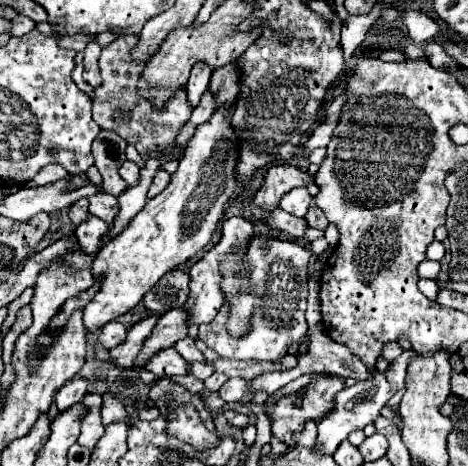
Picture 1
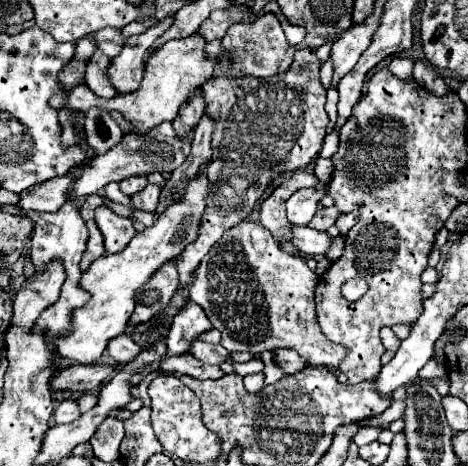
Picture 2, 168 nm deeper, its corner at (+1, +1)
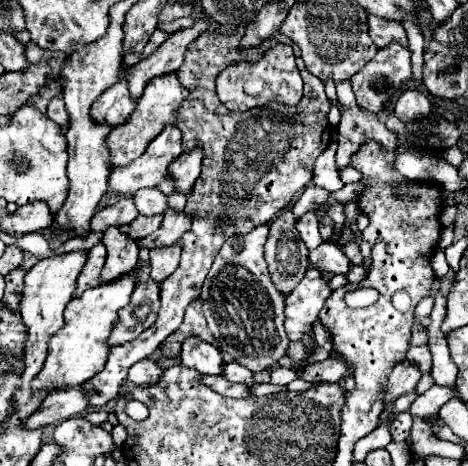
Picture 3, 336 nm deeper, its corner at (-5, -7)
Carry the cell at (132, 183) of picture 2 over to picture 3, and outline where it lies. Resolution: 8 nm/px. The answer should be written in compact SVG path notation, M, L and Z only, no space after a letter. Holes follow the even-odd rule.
M143 188L143 192L135 192L133 196L137 210L143 216L155 216L155 214L163 214L167 212L167 196L163 192L159 192L157 188Z

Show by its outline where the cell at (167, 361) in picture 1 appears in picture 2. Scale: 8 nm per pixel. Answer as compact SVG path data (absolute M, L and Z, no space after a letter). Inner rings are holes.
M185 354L185 356L165 356L159 364L159 370L163 372L179 372L179 374L187 374L191 378L221 378L223 372L219 366L209 366L209 364L203 364L201 360L193 358L191 354Z

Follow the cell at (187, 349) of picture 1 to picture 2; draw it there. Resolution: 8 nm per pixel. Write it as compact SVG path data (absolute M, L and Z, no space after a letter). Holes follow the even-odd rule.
M201 340L193 342L191 354L205 364L221 364L223 360L229 358L229 352L221 344L207 344L207 342L201 342Z

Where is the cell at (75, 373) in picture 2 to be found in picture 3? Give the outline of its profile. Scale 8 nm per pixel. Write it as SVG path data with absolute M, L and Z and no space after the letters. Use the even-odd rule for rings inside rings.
M65 388L65 390L55 390L53 394L47 394L47 400L43 400L41 408L35 410L23 424L31 430L35 428L45 428L49 424L73 418L75 414L81 414L87 408L87 394L83 388Z

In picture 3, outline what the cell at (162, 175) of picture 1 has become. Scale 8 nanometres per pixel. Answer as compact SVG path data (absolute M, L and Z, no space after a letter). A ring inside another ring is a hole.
M137 216L137 218L131 222L127 236L133 238L133 240L135 240L135 236L149 236L151 232L155 232L155 230L159 228L159 224L161 224L161 216L153 216L153 218L151 218L151 216L149 216L149 218Z

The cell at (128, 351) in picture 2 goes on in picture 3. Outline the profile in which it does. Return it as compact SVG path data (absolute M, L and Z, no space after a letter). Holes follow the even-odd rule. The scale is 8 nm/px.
M141 360L137 362L135 366L131 366L129 370L129 380L137 386L143 386L143 384L157 384L159 376L163 376L163 368L153 362L153 360Z

